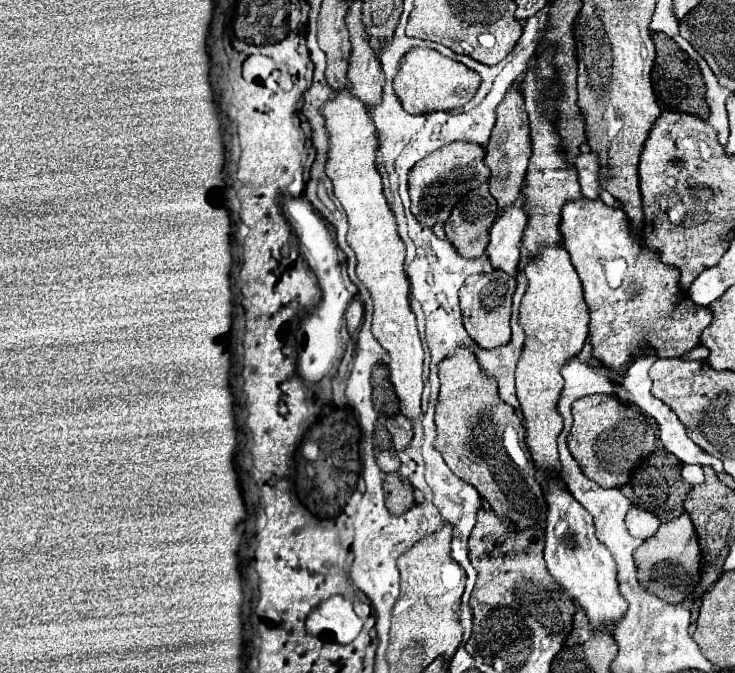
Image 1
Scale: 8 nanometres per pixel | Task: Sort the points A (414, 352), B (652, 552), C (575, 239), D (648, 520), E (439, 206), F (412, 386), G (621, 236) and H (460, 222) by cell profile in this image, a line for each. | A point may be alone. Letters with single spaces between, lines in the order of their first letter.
A F
B
C G
D
E
H

